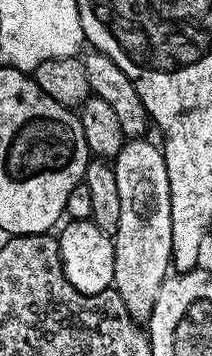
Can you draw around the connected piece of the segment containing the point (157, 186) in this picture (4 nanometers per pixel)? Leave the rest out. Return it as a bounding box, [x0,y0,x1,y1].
[114,139,172,323]

